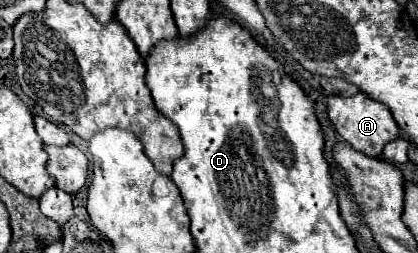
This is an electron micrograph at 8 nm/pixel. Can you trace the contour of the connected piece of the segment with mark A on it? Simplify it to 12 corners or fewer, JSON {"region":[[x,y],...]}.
{"region":[[329,95],[333,131],[379,157],[399,137],[391,111],[369,95]]}

